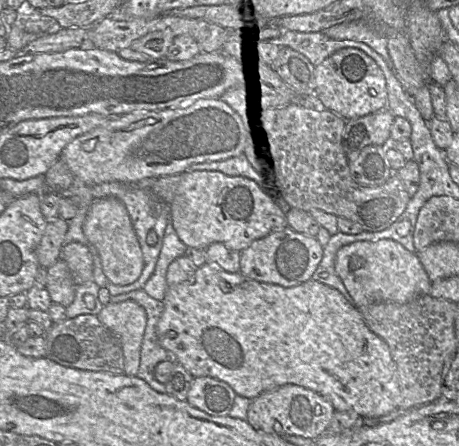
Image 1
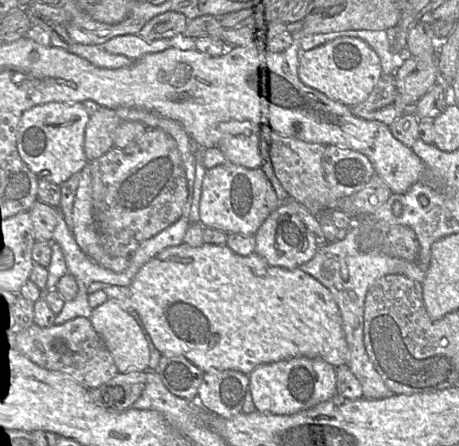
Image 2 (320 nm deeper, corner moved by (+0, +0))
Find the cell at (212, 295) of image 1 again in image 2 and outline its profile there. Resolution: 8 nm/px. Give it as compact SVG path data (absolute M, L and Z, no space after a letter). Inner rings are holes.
M185 243L170 246L146 262L136 273L128 286L130 290L131 307L135 310L141 322L137 323L150 337L155 348L165 356L182 355L204 373L208 371L236 370L248 375L255 367L294 357L320 358L335 368L348 364L349 351L346 342L342 317L332 293L311 275L299 267L286 269L270 265L263 257L253 252L249 256L234 253L226 245L203 243L198 247L191 247Z

